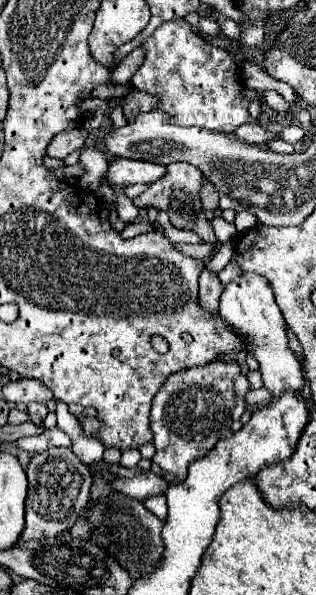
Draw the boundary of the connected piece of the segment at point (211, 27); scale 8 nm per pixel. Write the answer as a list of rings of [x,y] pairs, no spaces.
[[[201,18],[199,22],[199,30],[211,36],[219,36],[221,34],[218,23],[212,18]]]

